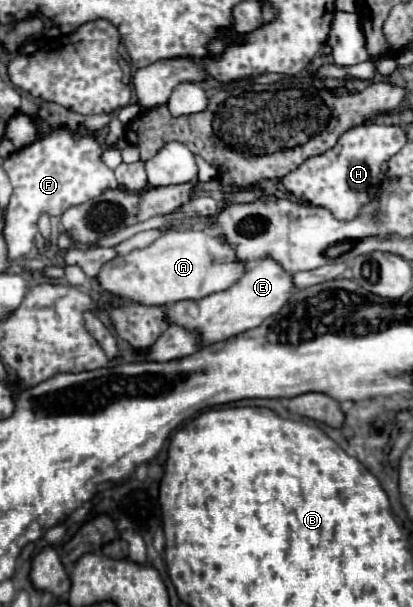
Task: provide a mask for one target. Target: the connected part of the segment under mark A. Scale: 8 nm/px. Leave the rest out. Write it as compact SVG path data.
M168 231L152 245L134 249L128 255L108 261L96 281L102 291L118 299L130 299L142 305L168 305L184 299L202 299L206 295L228 289L240 275L244 265L236 261L234 245L226 243L218 233L204 231Z

